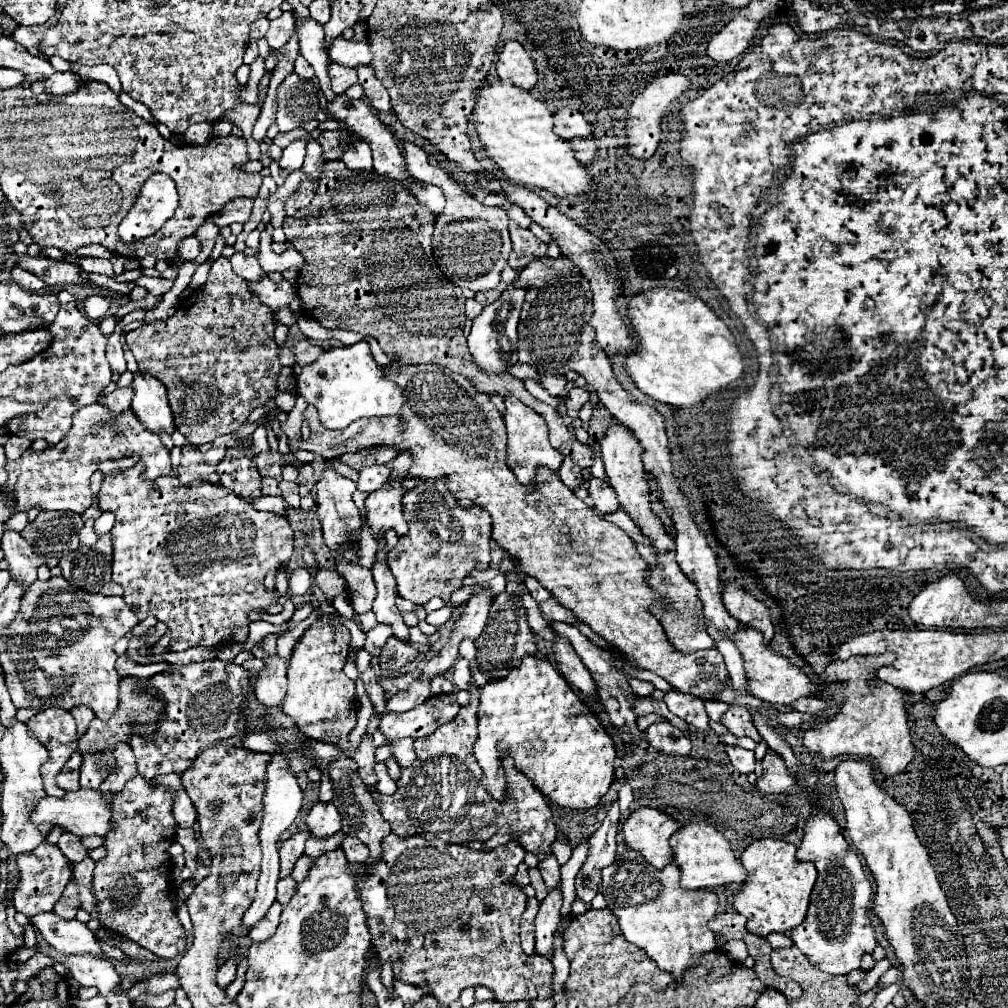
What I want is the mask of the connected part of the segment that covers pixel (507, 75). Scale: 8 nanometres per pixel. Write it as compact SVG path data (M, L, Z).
M507 41L497 61L497 75L501 81L511 81L515 87L533 89L537 85L535 61L527 55L519 41Z

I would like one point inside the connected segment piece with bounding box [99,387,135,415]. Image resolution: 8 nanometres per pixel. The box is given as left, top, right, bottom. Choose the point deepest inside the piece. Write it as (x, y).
(120, 399)

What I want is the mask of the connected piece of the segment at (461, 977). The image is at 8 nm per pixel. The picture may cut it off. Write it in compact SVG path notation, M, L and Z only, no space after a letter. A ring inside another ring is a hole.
M439 839L439 851L447 851L447 855L471 875L471 899L467 899L467 911L463 911L451 927L443 927L443 931L435 931L435 935L423 935L423 931L407 927L407 923L395 915L395 907L391 907L391 871L395 871L399 863L395 863L391 851L381 851L381 859L369 863L365 873L361 873L361 865L349 865L379 963L391 963L397 981L409 985L427 983L431 995L443 1007L455 1003L465 987L477 985L491 989L501 1003L553 997L553 963L543 955L525 955L519 945L519 919L525 911L527 897L511 879L525 857L525 849L509 841L491 851L475 851Z

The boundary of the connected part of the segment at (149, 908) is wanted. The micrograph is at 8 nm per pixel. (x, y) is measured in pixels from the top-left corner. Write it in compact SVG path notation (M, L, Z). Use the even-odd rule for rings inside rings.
M137 775L135 779L127 781L125 787L119 791L119 799L115 799L115 825L117 829L107 833L105 847L107 855L97 861L95 875L91 881L91 891L97 897L95 911L97 919L103 929L115 931L137 945L153 951L159 957L173 959L179 957L187 949L187 937L185 929L179 923L173 895L175 887L171 883L171 855L169 847L175 837L175 819L171 819L171 795L163 791L163 787L151 789L147 787L147 781Z

